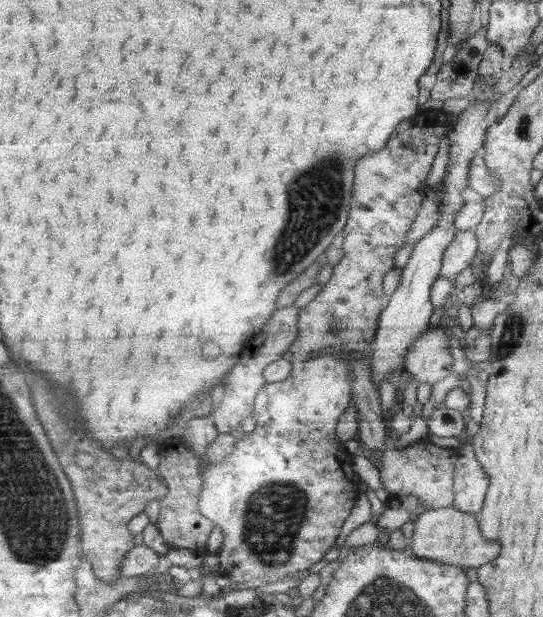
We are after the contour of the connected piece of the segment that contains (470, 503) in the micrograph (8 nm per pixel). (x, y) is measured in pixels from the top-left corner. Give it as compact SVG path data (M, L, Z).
M463 443L459 452L454 506L463 512L481 514L491 488L491 477L479 462L472 443Z

